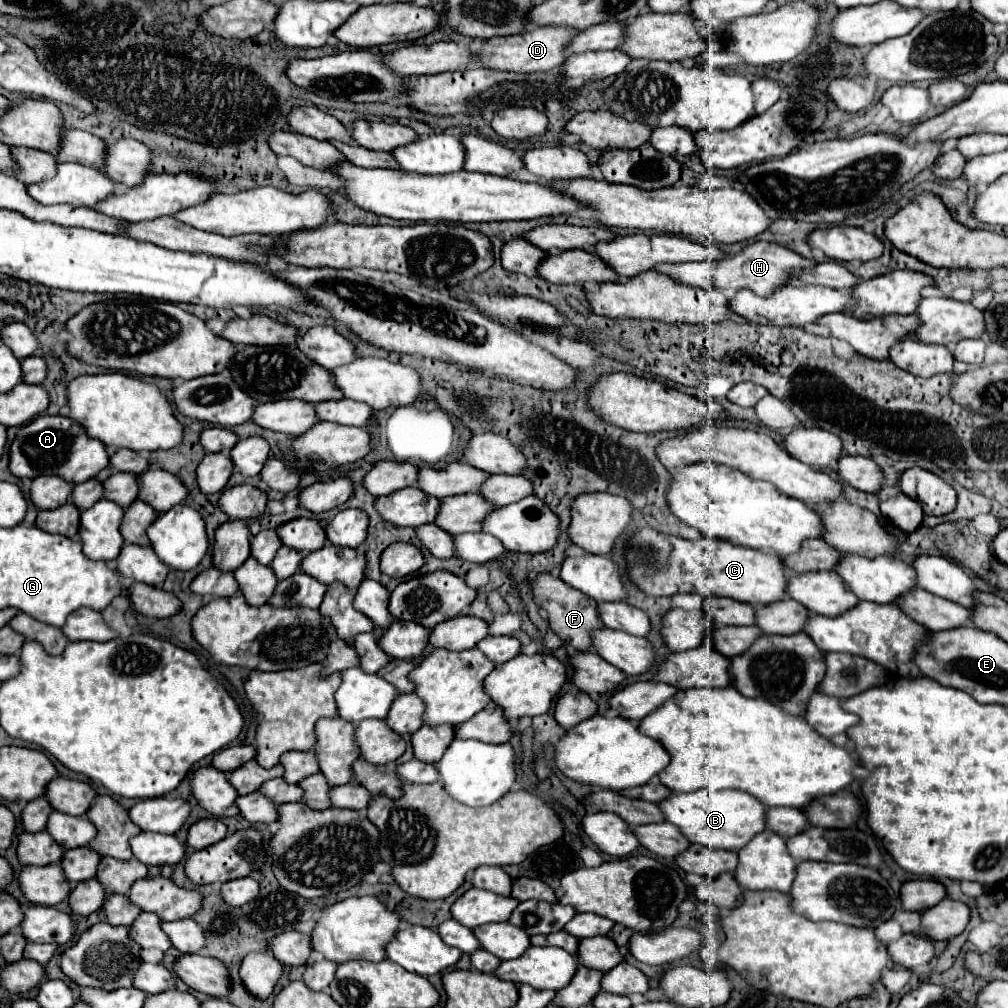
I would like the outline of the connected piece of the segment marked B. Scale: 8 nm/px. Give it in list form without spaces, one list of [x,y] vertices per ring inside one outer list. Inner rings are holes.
[[[698,790],[686,794],[670,794],[670,798],[660,802],[660,806],[664,806],[666,820],[676,824],[692,844],[702,844],[708,848],[738,852],[756,834],[766,830],[766,806],[742,790]]]

